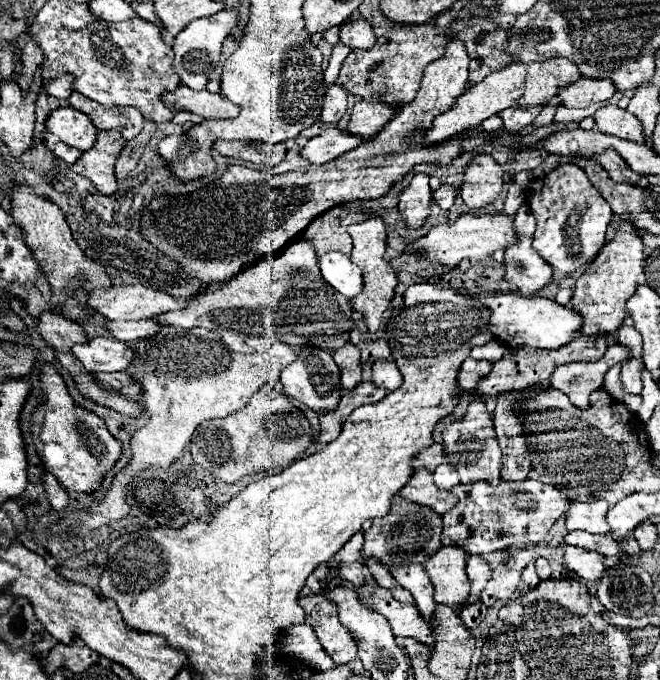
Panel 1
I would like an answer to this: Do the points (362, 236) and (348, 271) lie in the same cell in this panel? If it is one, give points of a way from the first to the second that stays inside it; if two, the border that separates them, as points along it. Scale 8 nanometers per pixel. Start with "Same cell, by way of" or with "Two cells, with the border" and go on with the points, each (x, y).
Two cells, with the border (350, 256), (351, 261), (362, 268), (364, 277), (363, 292), (352, 300)

